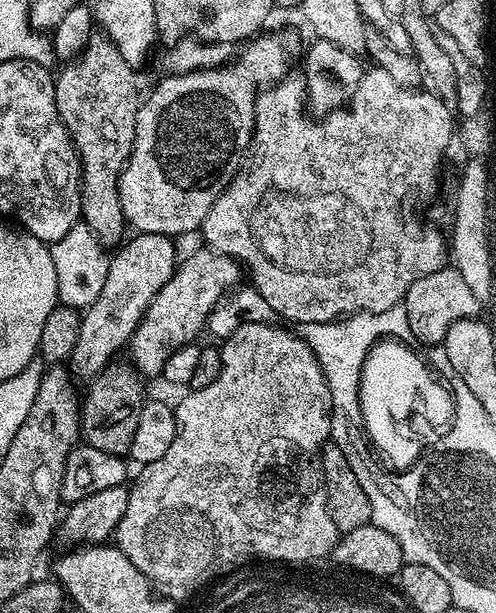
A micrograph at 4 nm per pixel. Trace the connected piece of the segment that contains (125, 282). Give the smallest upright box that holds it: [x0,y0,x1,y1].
[70,232,178,378]

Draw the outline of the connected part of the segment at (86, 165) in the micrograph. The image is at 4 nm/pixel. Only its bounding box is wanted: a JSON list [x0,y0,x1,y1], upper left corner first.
[55,34,142,246]

